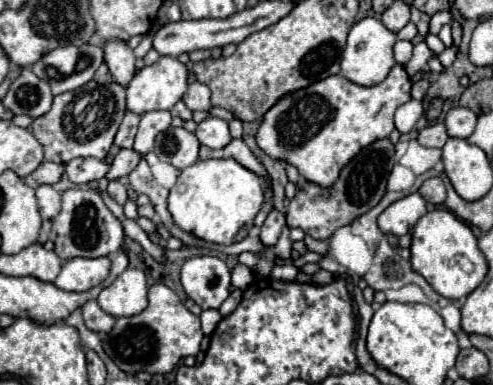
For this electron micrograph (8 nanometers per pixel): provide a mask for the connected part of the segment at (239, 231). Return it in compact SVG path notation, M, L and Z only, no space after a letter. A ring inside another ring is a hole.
M233 158L199 160L185 168L169 194L169 212L175 224L215 244L241 242L253 228L253 220L263 206L263 180L243 168Z

